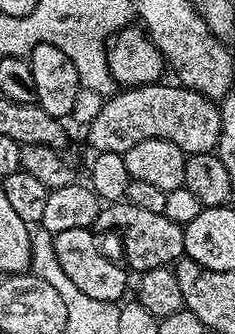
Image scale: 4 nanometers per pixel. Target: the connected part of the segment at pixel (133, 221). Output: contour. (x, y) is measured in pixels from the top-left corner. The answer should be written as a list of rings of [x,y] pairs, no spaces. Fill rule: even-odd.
[[[109,203],[102,208],[96,228],[117,229],[121,249],[125,252],[124,264],[137,275],[149,269],[172,266],[185,256],[185,230],[179,223],[171,223],[164,213],[155,214],[128,203]]]

